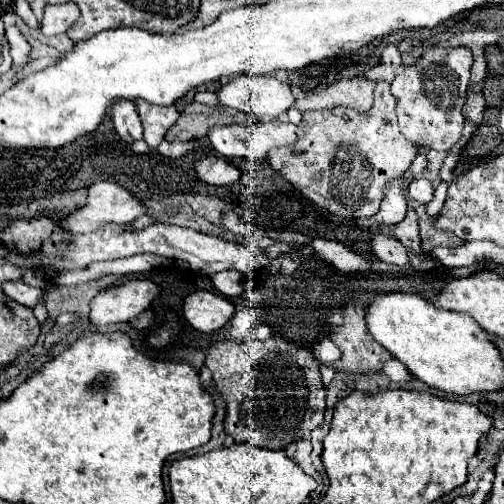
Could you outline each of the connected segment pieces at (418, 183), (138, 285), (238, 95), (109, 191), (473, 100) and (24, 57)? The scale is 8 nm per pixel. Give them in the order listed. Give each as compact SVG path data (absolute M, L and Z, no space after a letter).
M418 178L418 180L412 180L410 186L408 186L408 196L418 202L418 204L428 204L434 196L434 188L432 188L432 182L426 180L426 178Z
M128 280L126 284L98 292L90 302L90 320L98 326L132 320L152 306L158 286L150 280Z
M242 74L220 86L216 96L222 106L252 114L260 120L278 118L294 102L294 96L290 94L290 86L286 82L252 74Z
M98 182L88 188L86 206L70 214L64 220L64 226L76 234L86 234L96 230L100 224L132 222L146 212L148 208L120 184Z
M478 84L476 92L468 94L468 100L466 100L466 106L464 106L464 116L474 120L474 122L480 122L482 120L482 112L486 110L486 100L482 96L482 86L484 84Z
M8 26L6 38L10 42L10 54L14 60L14 68L24 68L30 60L30 52L32 52L30 42L24 38L24 34L20 32L18 26Z

